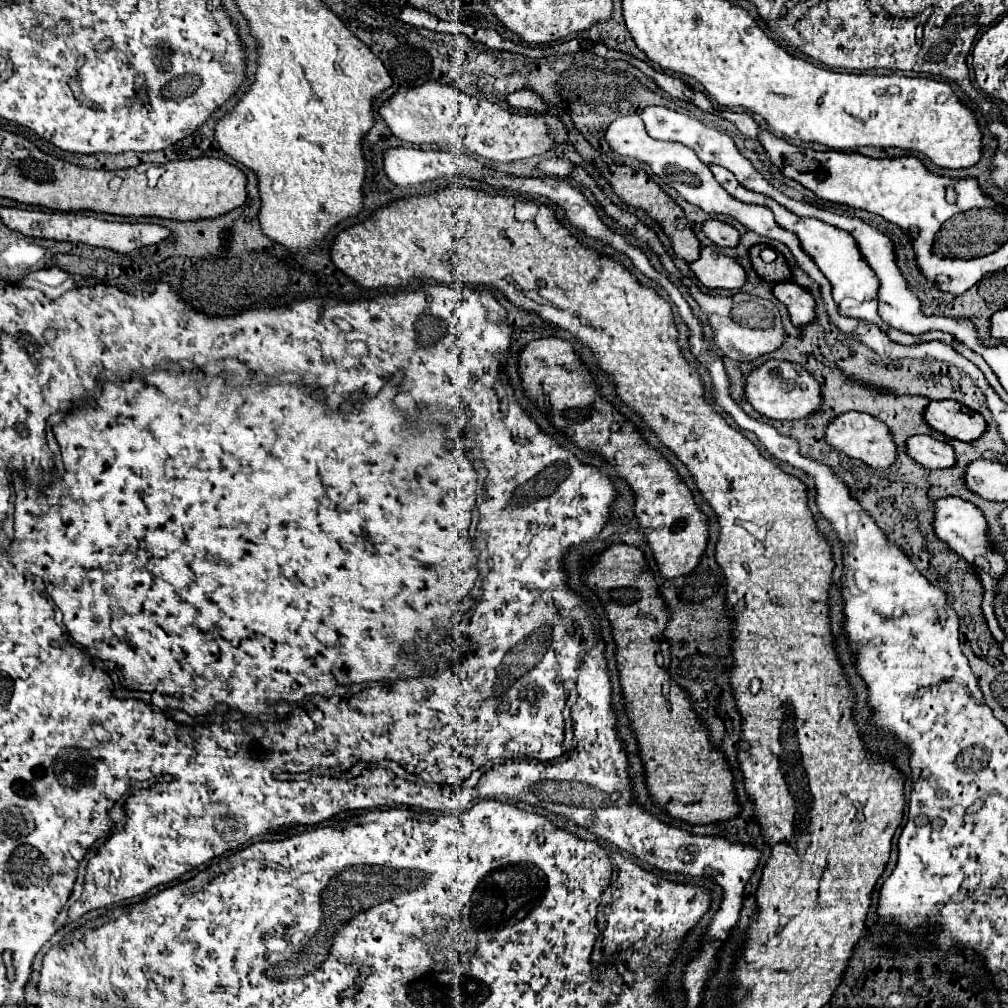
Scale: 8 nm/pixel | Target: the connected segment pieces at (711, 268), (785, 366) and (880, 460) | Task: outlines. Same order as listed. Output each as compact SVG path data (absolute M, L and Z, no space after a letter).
M702 247L700 259L688 263L690 271L698 277L704 287L710 289L740 289L746 281L744 269L730 257L714 251L712 247Z
M770 359L746 375L744 395L748 403L770 419L802 419L820 407L820 387L798 363Z
M848 411L848 413L834 417L834 421L830 421L830 425L826 427L826 443L830 447L834 447L836 451L844 453L846 457L860 459L860 461L872 465L874 469L884 469L884 467L892 465L894 457L896 457L896 447L892 443L888 427L868 413Z

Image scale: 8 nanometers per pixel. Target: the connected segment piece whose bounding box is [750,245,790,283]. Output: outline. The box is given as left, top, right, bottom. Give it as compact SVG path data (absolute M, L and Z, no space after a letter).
M754 245L750 247L750 261L752 261L752 267L754 271L768 283L776 283L776 281L788 281L790 279L790 269L784 261L782 255L778 255L772 263L764 263L760 259L760 251L762 251L764 245Z

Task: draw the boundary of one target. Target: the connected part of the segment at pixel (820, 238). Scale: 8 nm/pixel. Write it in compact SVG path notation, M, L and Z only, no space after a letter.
M710 165L710 171L714 173L716 181L738 201L742 203L754 203L754 205L766 205L768 209L772 209L774 213L774 219L780 227L788 229L788 231L794 231L794 235L798 237L800 245L802 245L802 251L818 265L818 269L824 273L824 277L830 281L832 285L832 297L834 297L834 303L838 305L838 311L844 315L844 317L854 317L854 319L862 319L862 321L870 321L874 325L880 325L882 329L882 319L878 317L878 311L876 311L876 289L878 289L878 281L872 273L872 269L864 263L862 255L858 253L858 247L854 243L854 237L838 227L832 227L824 221L818 221L814 217L798 217L794 213L790 213L788 209L784 209L782 205L778 205L774 199L770 197L764 197L764 195L758 195L758 193L752 193L748 189L744 189L736 177L720 167L720 165Z

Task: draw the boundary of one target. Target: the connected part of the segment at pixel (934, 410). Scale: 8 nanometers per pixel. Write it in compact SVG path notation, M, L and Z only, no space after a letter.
M930 401L930 405L924 409L922 419L926 425L930 425L934 431L960 441L974 441L982 435L986 423L984 419L966 409L958 401Z

